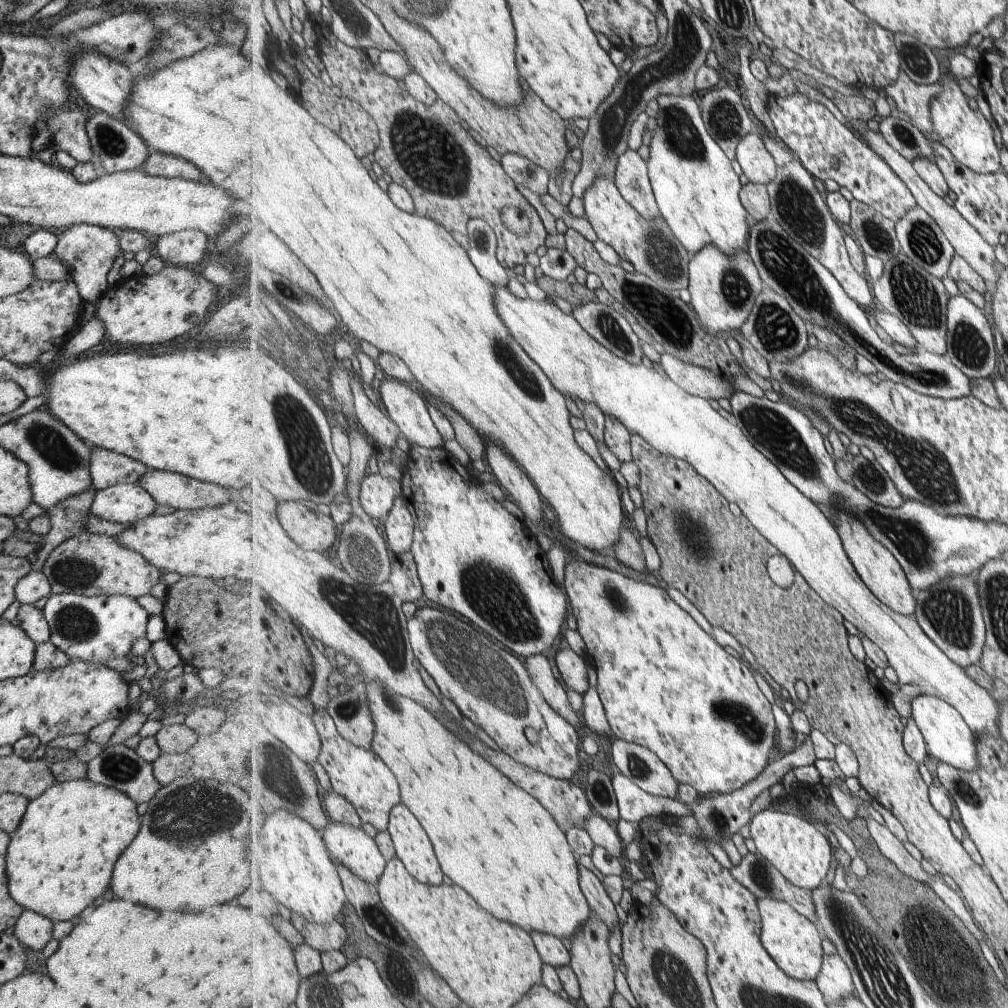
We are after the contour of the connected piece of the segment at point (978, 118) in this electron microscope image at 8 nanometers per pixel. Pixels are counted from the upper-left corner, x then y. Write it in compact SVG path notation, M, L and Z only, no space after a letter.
M946 74L939 83L944 84L944 92L932 103L932 117L936 126L936 138L941 141L965 166L978 173L998 173L1002 170L999 148L995 144L995 134L987 118L969 106L967 96L957 85L957 80Z

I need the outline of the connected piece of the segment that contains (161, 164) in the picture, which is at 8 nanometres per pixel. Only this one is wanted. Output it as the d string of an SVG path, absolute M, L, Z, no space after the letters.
M149 151L147 161L140 170L147 175L156 177L183 179L184 181L199 183L201 178L199 170L195 166L191 166L191 164L187 164L183 160L179 162L179 160L180 158Z

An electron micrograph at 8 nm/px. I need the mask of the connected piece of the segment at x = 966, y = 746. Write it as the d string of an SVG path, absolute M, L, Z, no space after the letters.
M917 695L911 704L911 716L925 737L928 752L939 762L949 763L961 770L974 771L977 768L977 744L972 727L964 715L945 699L936 695Z

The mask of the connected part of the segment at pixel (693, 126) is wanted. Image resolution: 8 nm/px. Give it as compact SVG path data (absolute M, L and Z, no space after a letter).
M663 95L657 101L660 112L656 118L657 128L649 146L648 173L662 216L679 242L693 256L706 244L714 244L730 255L734 255L739 249L748 250L751 223L748 210L740 199L744 185L739 180L739 174L733 170L731 159L709 134L703 120L702 106L689 95Z

